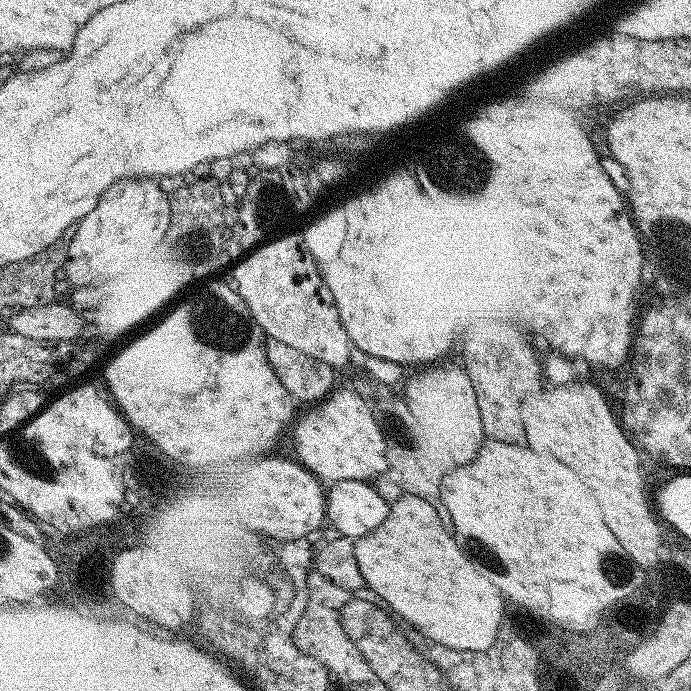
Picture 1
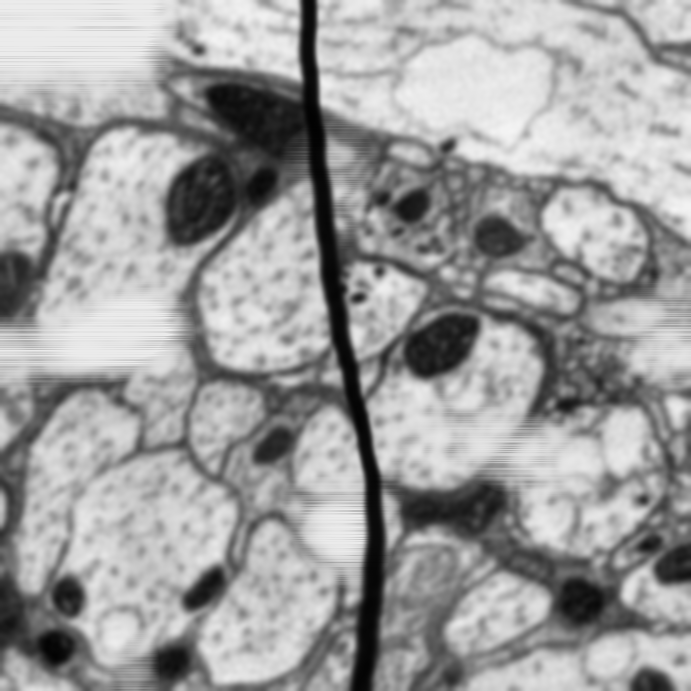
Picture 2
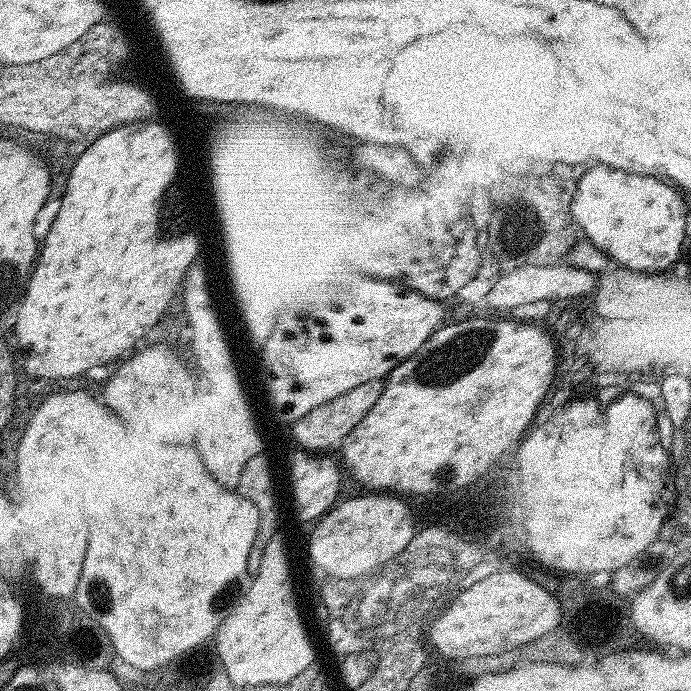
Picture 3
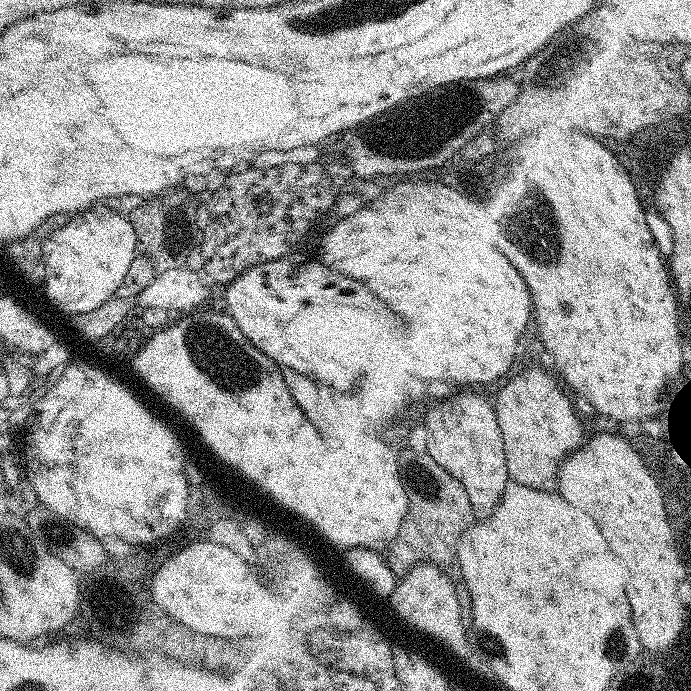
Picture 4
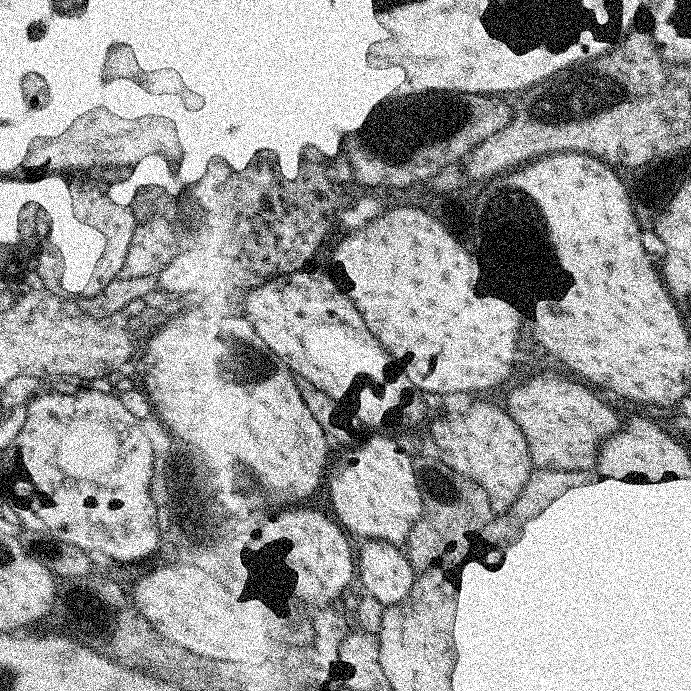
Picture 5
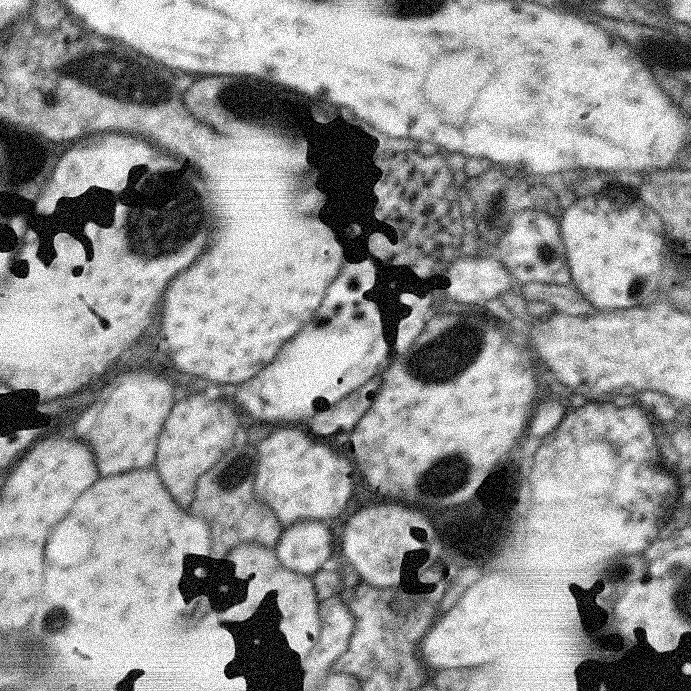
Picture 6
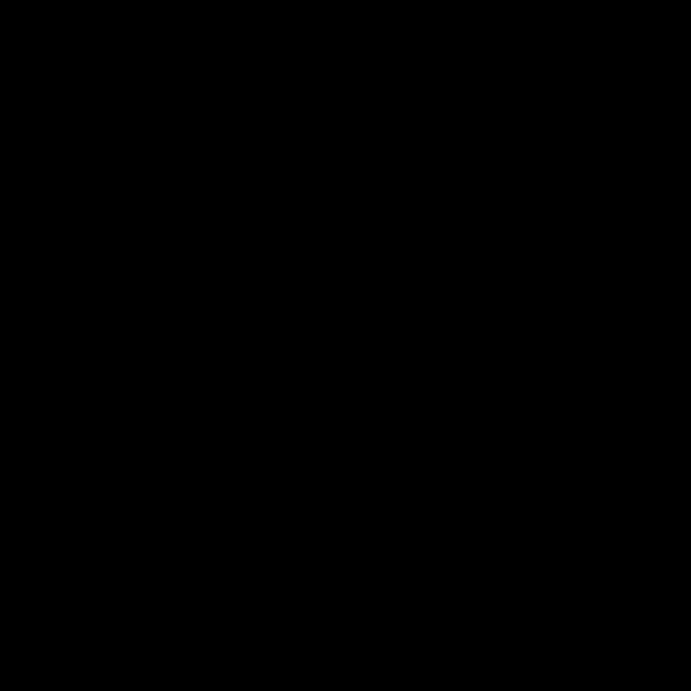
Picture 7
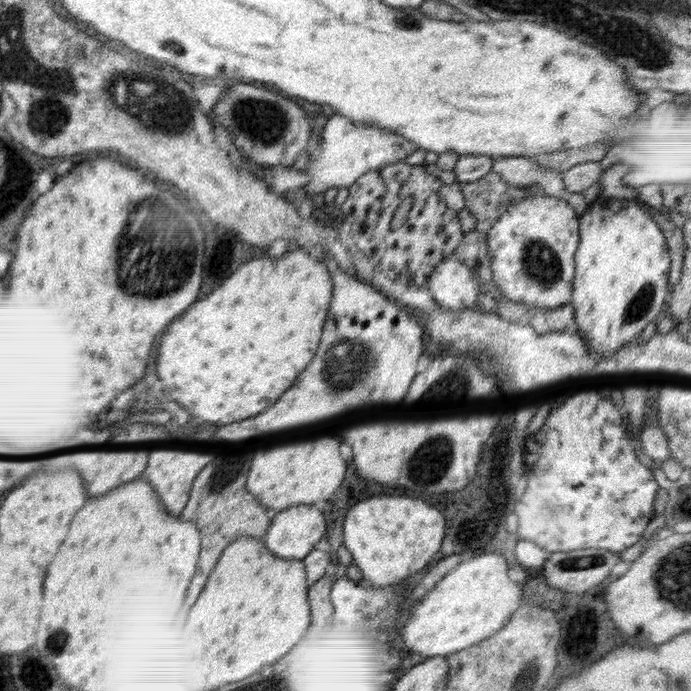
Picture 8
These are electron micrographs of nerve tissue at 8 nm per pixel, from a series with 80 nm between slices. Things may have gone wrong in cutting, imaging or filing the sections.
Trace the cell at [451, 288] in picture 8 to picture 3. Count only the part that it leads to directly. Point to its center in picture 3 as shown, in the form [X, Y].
[521, 286]

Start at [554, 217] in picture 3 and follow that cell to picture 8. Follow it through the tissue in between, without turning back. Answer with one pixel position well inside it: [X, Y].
[488, 198]

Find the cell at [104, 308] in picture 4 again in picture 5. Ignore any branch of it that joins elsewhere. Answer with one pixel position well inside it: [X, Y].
[119, 293]

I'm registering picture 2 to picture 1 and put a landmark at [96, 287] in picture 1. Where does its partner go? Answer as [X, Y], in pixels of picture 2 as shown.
[604, 276]

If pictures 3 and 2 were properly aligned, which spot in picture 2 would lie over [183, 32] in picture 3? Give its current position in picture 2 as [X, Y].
[267, 10]

